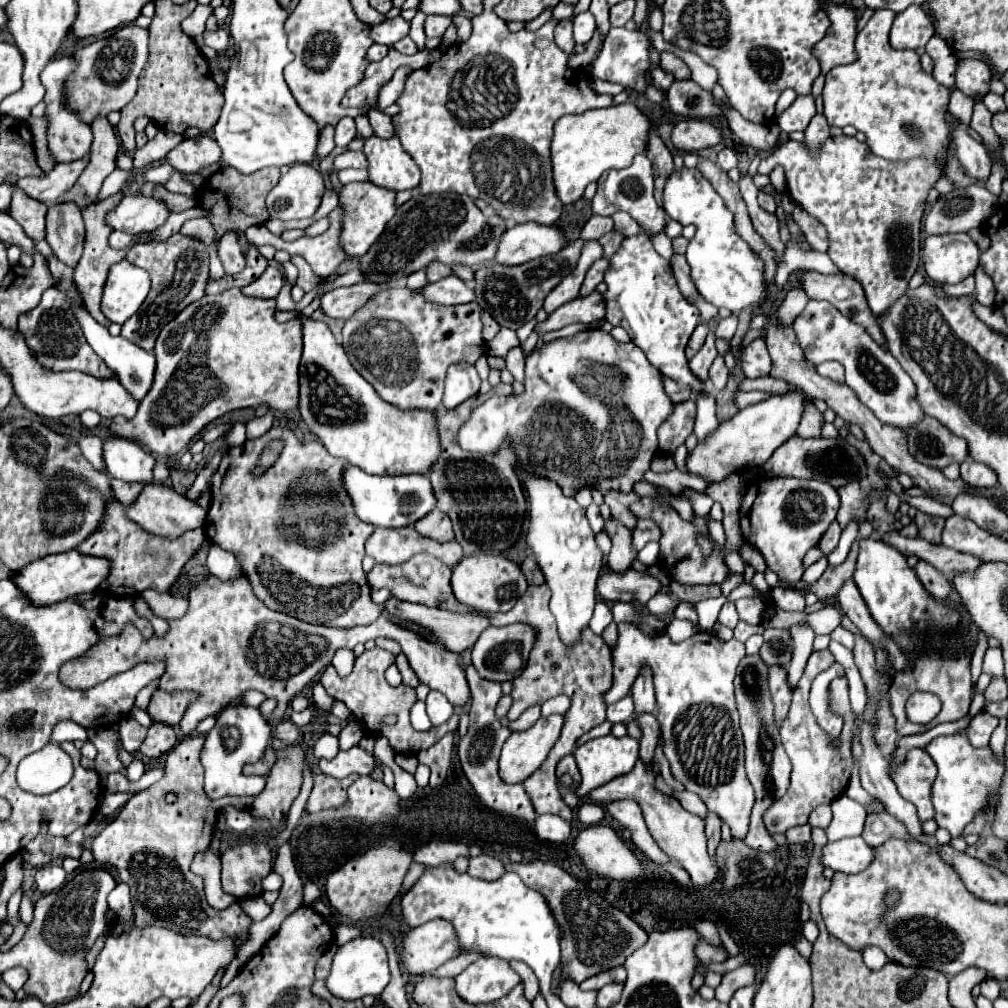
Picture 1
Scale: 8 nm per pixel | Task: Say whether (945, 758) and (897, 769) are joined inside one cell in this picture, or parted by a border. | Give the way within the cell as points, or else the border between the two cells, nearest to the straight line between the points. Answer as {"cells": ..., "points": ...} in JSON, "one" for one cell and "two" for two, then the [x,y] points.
{"cells":"two","points":[[924,749],[932,757],[932,760],[934,760],[937,766],[937,776],[933,785],[933,805],[935,808],[935,819]]}

